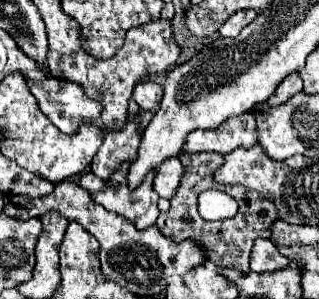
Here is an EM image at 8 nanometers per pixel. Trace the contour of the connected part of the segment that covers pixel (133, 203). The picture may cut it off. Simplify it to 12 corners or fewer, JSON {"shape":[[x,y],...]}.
{"shape":[[123,162],[95,204],[145,230],[159,216],[155,170],[133,190]]}

